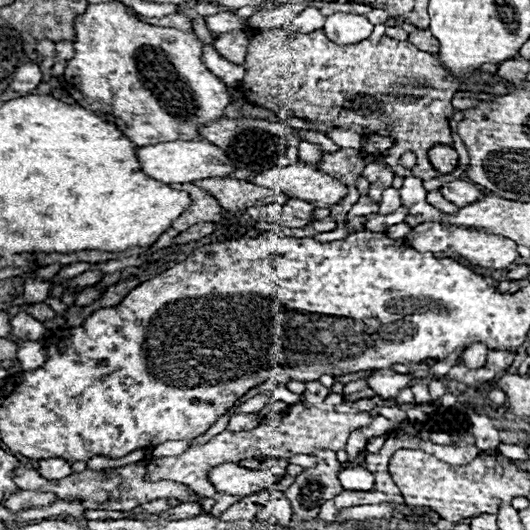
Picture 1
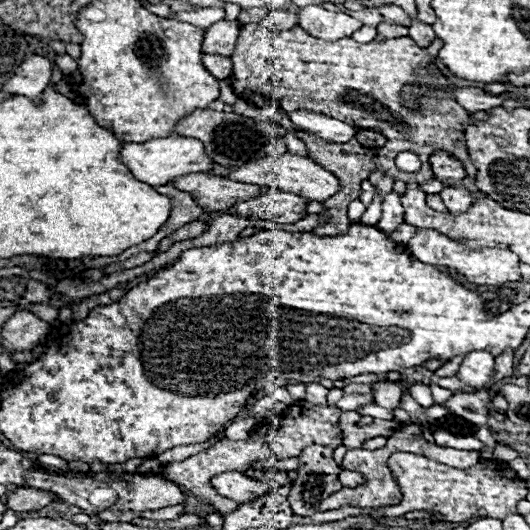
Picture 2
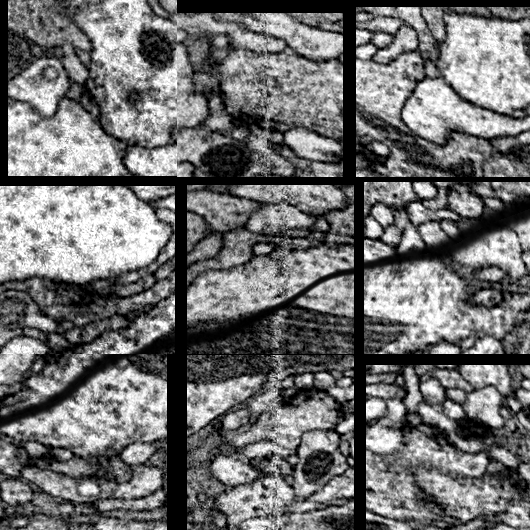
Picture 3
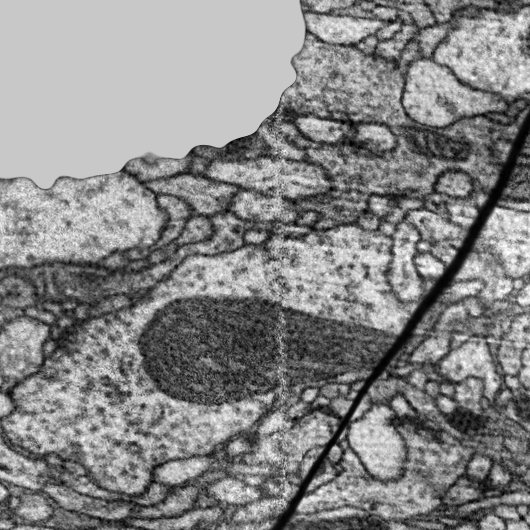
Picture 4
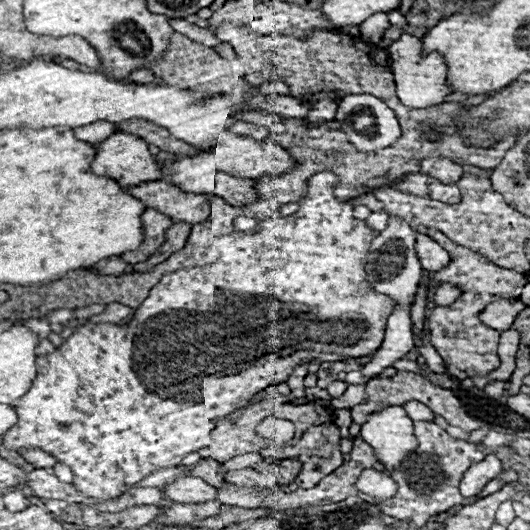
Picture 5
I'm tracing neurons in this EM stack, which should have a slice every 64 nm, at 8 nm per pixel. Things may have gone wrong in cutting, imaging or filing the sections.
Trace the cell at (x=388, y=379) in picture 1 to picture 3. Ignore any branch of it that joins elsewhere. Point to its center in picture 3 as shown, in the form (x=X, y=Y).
(x=386, y=436)

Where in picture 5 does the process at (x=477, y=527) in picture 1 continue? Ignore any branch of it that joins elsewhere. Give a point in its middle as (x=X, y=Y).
(x=504, y=516)

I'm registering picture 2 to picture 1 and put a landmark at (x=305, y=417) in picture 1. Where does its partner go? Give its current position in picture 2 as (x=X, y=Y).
(x=303, y=419)

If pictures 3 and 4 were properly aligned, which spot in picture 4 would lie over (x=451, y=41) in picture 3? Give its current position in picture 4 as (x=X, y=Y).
(x=452, y=27)

